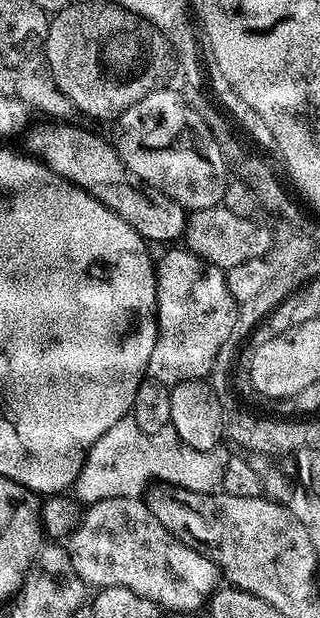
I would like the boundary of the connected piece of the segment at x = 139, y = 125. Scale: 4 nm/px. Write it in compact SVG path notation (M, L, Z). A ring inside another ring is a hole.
M163 88L144 96L144 100L132 104L132 108L125 110L116 119L116 126L118 131L112 135L112 141L118 150L120 160L124 160L126 167L136 172L136 176L140 176L140 180L146 185L164 192L190 212L212 208L221 203L228 181L228 165L208 124L179 91Z

